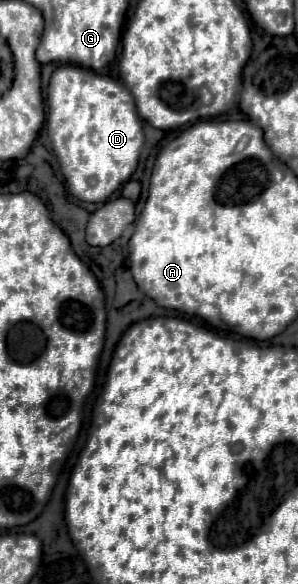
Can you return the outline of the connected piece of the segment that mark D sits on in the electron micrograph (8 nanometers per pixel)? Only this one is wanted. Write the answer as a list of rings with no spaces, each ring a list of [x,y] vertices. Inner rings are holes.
[[[61,65],[51,75],[47,105],[47,135],[69,193],[87,203],[107,201],[121,183],[129,181],[143,147],[143,127],[133,105],[133,95],[119,76],[99,76],[90,69]]]

